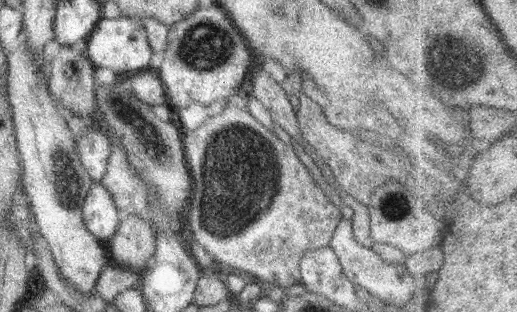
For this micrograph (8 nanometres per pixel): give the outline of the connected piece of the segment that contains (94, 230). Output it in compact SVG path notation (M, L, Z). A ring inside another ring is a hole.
M92 182L82 204L82 217L88 231L100 241L105 241L116 233L122 214L102 183Z

